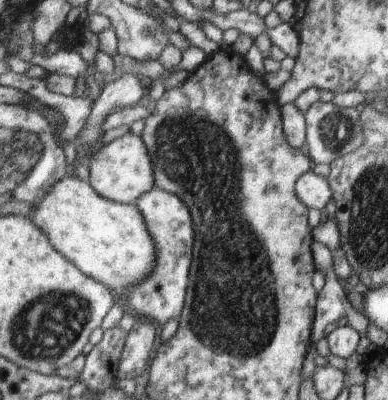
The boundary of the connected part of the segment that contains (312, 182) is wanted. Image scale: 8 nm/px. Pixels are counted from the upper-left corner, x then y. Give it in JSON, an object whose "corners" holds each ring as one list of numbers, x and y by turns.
{"corners":[[313,171,306,172,297,180,294,184,294,191,307,208,317,210,325,208,325,204,333,197,333,191,326,178]]}

